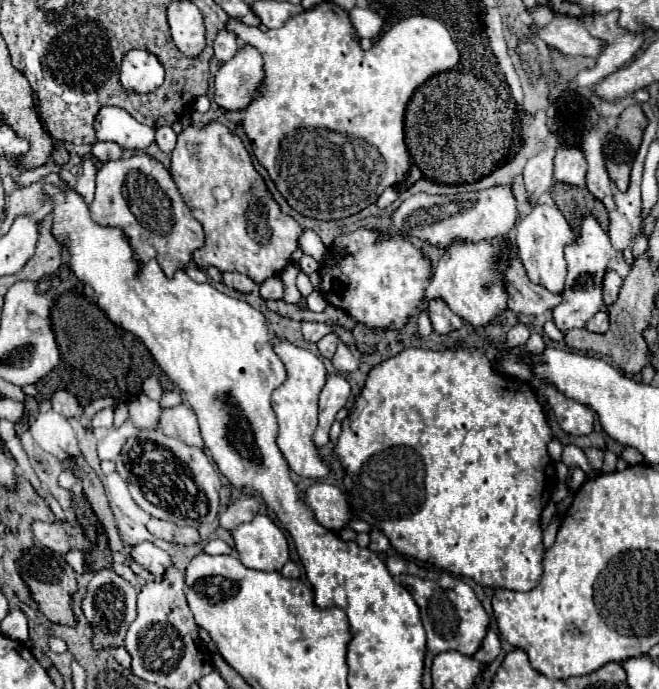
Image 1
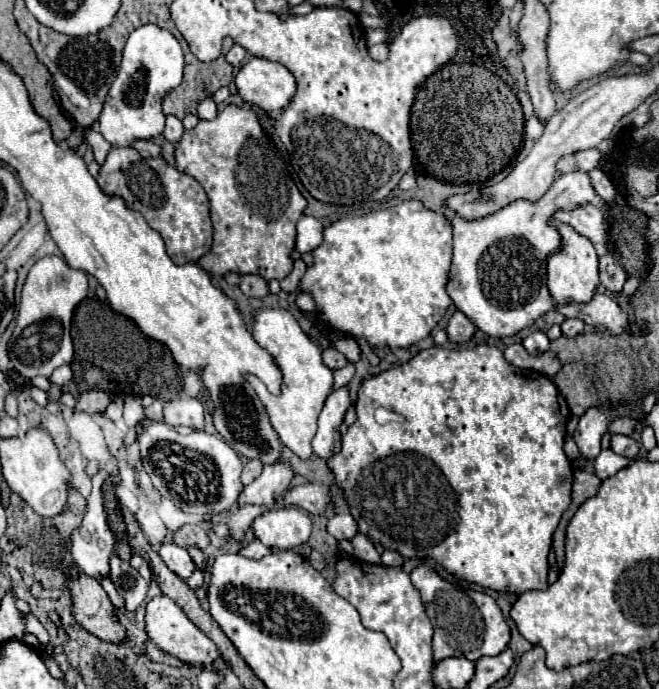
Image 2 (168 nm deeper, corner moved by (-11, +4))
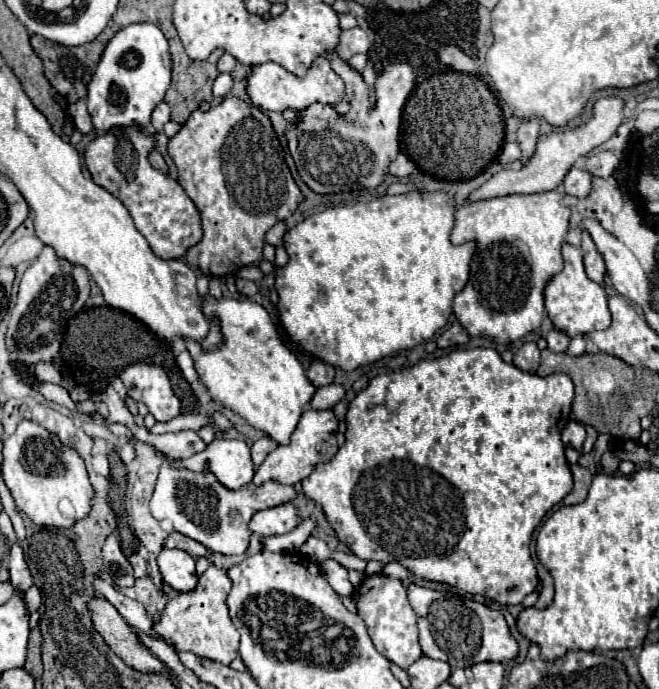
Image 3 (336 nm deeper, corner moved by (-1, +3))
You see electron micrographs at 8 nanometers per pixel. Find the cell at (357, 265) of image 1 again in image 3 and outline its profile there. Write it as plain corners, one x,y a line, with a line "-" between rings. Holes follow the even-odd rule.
411,191
403,195
383,195
367,203
355,203
355,205
341,205
341,207
329,207
325,211
319,211
301,223
297,223
293,229
289,229
283,237
283,247
289,255
287,265
275,271
275,289
279,293
279,303
277,303
277,313
281,327
285,335
297,343
303,351
311,353
315,359
321,359
323,363
331,367
341,367
343,371
355,371
361,365
375,363
391,353
411,349
427,339
431,339
441,327
447,325
451,317
451,303
455,293
459,293
465,283
469,281
469,263
475,251
475,243
463,243
463,245
453,245
449,235
455,225
455,201
451,193
445,191

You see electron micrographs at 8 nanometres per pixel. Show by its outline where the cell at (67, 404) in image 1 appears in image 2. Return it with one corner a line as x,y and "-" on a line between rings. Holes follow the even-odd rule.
89,390
89,392
83,392
77,398
75,408
81,410
81,412
87,412
87,414
95,414
95,412
105,412
105,408
109,406
109,402
111,402
111,398
105,392

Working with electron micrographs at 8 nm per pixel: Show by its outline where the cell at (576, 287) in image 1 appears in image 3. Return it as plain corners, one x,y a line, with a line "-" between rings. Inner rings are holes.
559,329
549,331
545,339
547,339
549,351
553,351
553,353
563,353
563,351
567,351
567,345
569,345
569,341
571,341
571,339
569,339
565,333
561,333

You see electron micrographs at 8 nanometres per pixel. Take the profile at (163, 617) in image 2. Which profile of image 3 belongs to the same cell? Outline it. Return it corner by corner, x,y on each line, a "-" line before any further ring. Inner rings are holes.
215,563
199,577
199,585
193,593
183,593
169,599
165,611
155,625
155,631
169,643
173,643
179,651
191,651
199,657
209,657
213,661
229,665
235,657
239,657
239,631
233,627
227,607
227,595
231,591
231,579
227,569
217,567

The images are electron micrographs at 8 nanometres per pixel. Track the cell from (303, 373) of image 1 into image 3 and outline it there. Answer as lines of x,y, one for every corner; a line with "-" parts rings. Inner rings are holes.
207,295
201,299
201,311
209,321
219,321
219,347
213,351
203,351
199,341
185,337
183,341
211,399
223,407
229,407
249,425
275,439
279,445
289,443
301,413
315,393
315,387
305,377
305,369
301,367
297,355
289,351
289,345
285,343
279,327
271,321
269,313
261,305
249,299
215,299

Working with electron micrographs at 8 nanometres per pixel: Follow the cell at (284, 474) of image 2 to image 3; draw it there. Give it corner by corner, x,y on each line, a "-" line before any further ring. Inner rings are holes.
307,409
301,419
297,429
291,435
291,443
289,445
279,445
275,451
271,451
267,455
267,459
261,463
261,467
257,469
253,483
261,485
269,479
275,479
283,485
295,485
299,481
303,481
315,465
319,463
327,463
329,459
335,457
337,453
337,441
335,441
335,433
337,433
337,417
333,415
333,411
315,411
315,409

